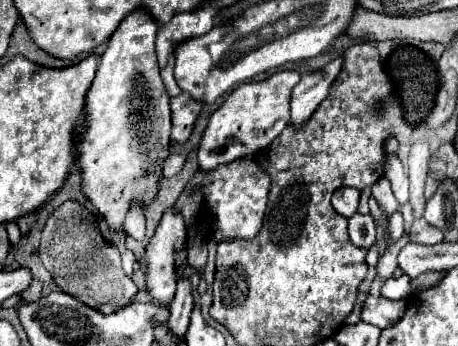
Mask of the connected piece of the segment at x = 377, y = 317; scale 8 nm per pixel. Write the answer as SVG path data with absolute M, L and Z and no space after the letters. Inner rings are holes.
M368 296L362 310L362 320L384 330L394 326L404 316L404 312L406 312L406 300L388 300L388 298Z

